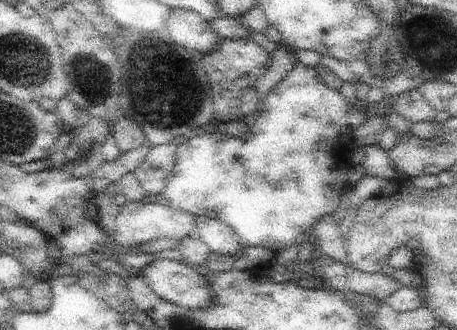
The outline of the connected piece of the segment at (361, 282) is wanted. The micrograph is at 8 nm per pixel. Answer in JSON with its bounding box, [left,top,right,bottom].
[347,263,403,300]

